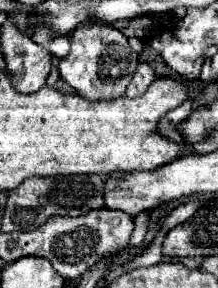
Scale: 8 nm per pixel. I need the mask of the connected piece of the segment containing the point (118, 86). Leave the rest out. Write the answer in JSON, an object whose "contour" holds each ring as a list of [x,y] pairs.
{"contour":[[[89,24],[79,26],[71,36],[71,50],[65,58],[59,60],[59,74],[61,78],[71,84],[79,96],[99,102],[99,100],[115,100],[125,94],[127,84],[131,82],[135,68],[137,68],[137,54],[133,54],[127,38],[107,26],[107,24]]]}

